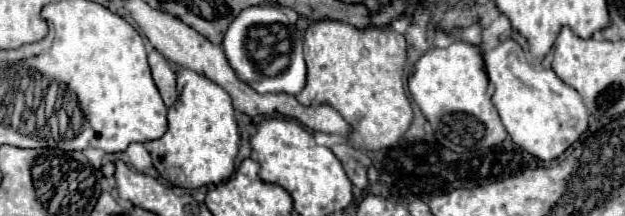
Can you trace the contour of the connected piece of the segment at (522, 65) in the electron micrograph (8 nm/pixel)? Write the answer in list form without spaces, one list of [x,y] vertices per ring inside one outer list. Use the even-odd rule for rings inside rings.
[[[506,39],[498,47],[488,49],[484,53],[484,63],[489,81],[496,87],[492,103],[496,105],[502,123],[512,141],[530,155],[552,161],[588,129],[588,109],[584,107],[580,93],[566,85],[552,69],[530,67],[522,47],[514,39]]]

